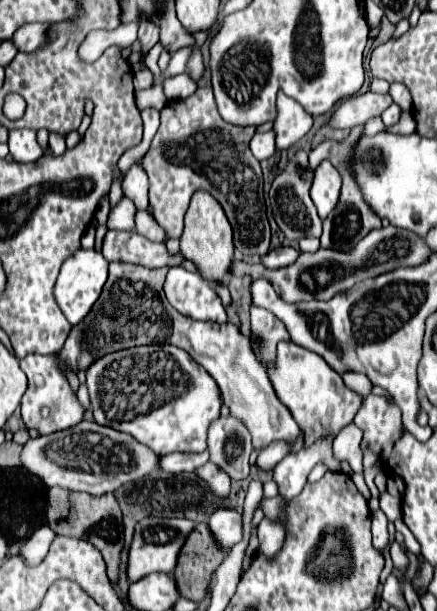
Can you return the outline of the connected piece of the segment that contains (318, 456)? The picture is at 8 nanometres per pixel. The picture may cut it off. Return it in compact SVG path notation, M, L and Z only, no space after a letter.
M319 440L311 448L303 448L297 454L285 456L275 468L273 468L273 480L277 482L279 496L283 502L291 502L305 486L309 472L317 462L325 462L333 472L339 470L339 460L333 458L331 452L331 440Z

